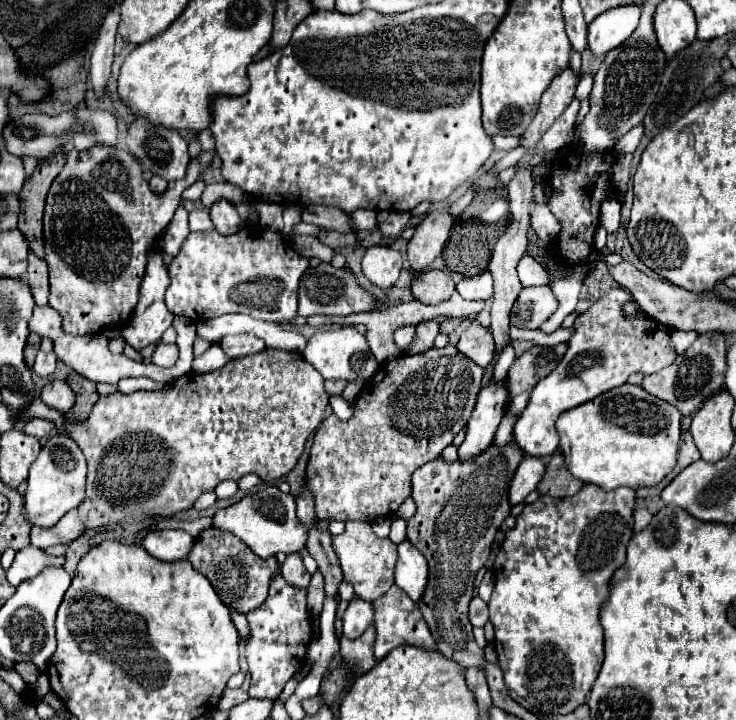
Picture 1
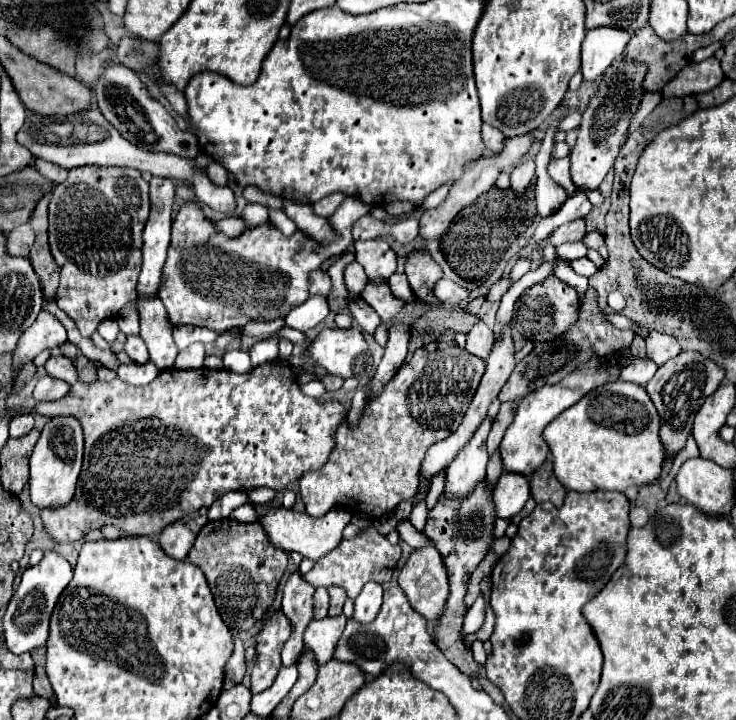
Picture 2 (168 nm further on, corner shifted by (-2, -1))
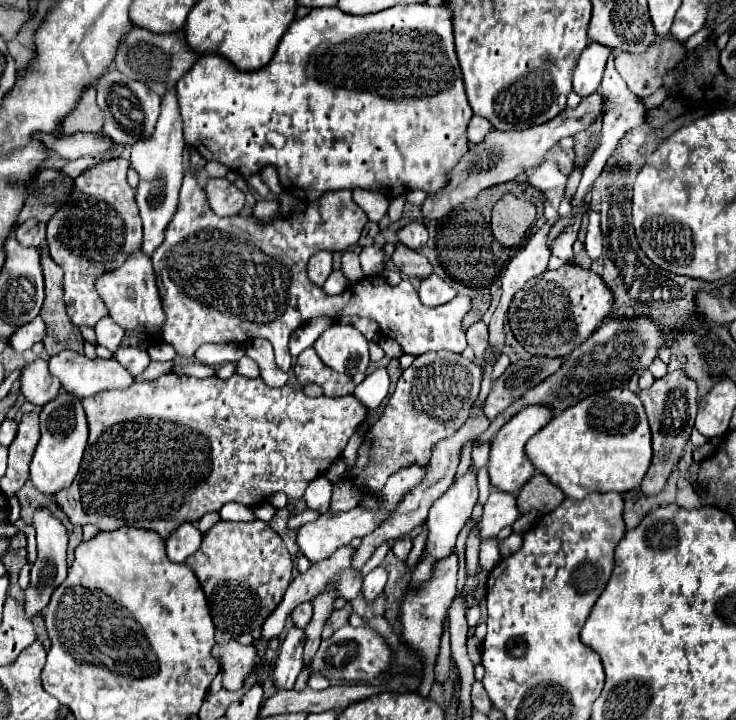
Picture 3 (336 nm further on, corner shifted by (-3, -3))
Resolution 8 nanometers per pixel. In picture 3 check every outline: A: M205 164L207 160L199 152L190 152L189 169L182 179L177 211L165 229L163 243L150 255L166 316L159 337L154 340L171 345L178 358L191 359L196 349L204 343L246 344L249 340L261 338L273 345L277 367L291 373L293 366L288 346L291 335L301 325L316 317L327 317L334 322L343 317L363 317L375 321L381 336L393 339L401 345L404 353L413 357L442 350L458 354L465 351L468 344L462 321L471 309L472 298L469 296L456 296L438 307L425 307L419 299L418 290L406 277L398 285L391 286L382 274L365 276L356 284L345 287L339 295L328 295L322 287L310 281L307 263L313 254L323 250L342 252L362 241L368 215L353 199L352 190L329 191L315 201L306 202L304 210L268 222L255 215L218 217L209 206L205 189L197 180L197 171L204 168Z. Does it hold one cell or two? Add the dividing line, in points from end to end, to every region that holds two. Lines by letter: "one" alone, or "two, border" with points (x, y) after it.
A: one

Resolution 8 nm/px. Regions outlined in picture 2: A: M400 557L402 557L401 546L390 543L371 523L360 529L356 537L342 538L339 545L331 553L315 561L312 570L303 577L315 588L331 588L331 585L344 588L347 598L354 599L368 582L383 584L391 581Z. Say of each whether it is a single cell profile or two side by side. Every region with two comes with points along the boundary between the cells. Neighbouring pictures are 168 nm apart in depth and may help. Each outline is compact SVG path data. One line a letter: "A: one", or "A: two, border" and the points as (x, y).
A: one

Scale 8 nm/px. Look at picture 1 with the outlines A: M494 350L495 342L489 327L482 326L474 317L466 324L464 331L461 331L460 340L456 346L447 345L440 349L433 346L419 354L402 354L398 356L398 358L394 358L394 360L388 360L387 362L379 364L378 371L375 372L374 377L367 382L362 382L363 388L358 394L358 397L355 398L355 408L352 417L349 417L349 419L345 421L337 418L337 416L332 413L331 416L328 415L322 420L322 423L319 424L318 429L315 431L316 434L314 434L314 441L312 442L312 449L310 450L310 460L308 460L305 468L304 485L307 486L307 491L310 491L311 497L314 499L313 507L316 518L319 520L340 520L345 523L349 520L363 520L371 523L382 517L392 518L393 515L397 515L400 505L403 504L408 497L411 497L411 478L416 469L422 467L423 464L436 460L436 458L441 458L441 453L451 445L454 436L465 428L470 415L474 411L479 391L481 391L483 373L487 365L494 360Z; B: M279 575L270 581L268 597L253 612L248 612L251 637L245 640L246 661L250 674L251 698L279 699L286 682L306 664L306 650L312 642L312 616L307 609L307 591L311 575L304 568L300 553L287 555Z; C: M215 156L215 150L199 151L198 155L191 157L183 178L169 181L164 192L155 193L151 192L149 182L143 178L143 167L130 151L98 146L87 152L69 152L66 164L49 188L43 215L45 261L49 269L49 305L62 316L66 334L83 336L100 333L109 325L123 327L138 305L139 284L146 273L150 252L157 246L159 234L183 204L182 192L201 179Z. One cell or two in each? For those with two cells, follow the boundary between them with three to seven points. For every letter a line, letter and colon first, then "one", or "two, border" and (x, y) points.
A: two, border (456, 346), (460, 352), (484, 369)
B: two, border (279, 575), (288, 583), (305, 590)
C: one

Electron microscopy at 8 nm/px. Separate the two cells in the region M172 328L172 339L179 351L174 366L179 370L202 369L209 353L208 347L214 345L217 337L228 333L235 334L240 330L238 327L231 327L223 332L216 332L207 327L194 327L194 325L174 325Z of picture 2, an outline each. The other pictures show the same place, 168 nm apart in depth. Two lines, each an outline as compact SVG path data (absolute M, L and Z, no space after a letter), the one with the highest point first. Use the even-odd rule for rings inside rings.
M174 325L172 328L172 339L174 339L179 352L184 350L185 347L188 347L188 345L192 345L192 343L197 342L204 343L206 347L213 346L219 335L228 333L235 334L240 330L238 327L231 327L223 332L216 332L212 329L207 329L207 327L194 327L194 325Z
M192 343L178 352L174 366L179 370L202 369L208 353L209 349L204 343Z

